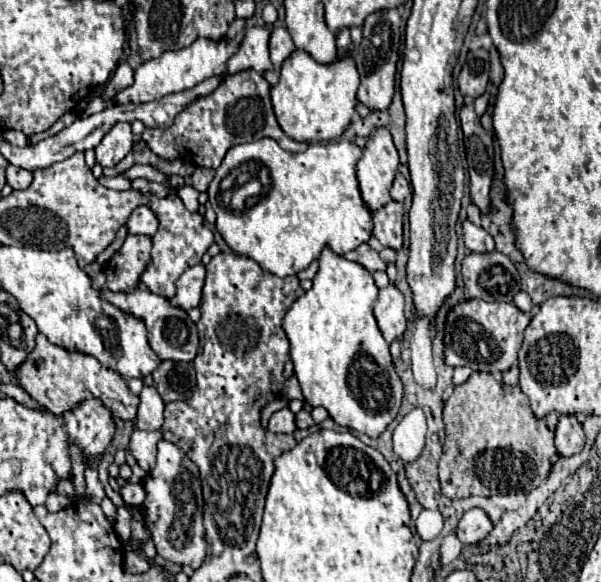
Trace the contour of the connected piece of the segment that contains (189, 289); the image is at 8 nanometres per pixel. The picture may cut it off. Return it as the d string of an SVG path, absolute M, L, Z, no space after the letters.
M197 264L197 266L185 270L185 274L181 274L181 278L177 280L177 294L173 298L169 298L171 306L177 306L181 310L191 310L191 308L199 306L203 282L205 282L203 264Z

